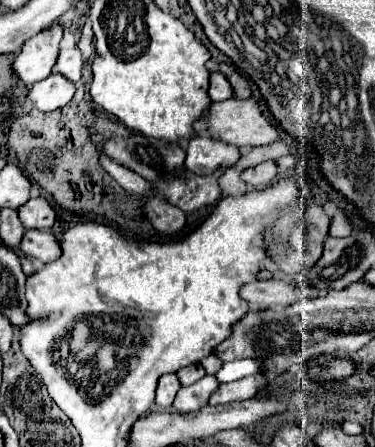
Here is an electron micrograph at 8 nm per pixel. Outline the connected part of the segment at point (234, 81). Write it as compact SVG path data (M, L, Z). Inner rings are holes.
M224 62L224 64L220 64L218 70L228 78L230 86L234 90L234 98L240 98L240 100L250 98L250 84L248 84L248 80L234 66L230 66L230 64Z

